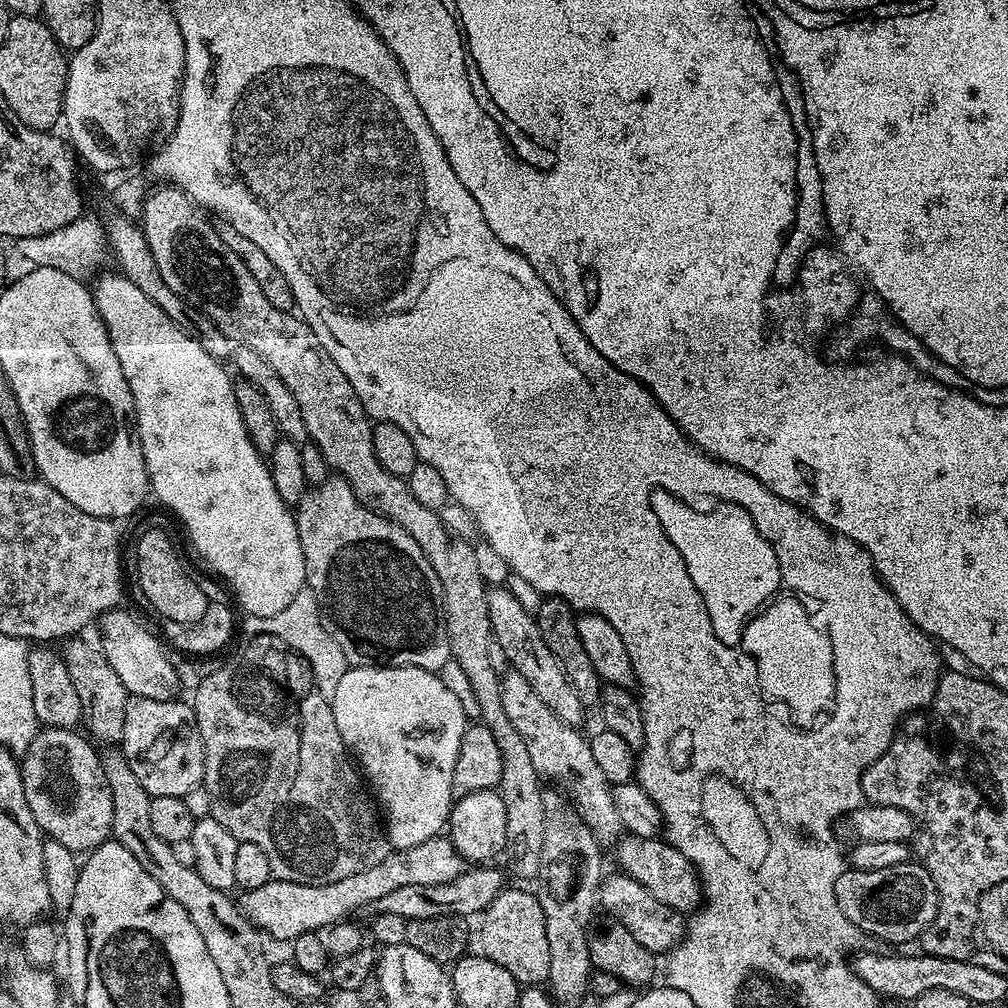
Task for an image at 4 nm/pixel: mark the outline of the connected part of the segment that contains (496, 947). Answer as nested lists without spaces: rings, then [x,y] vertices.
[[[505,887],[503,892],[490,902],[490,906],[482,913],[480,924],[480,948],[483,955],[489,956],[498,966],[510,970],[514,978],[522,986],[540,986],[547,981],[550,974],[550,942],[546,938],[546,914],[542,914],[542,906],[535,891],[524,888]]]

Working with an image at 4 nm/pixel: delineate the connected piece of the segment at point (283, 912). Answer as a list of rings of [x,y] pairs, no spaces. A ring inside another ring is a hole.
[[[439,836],[419,843],[418,846],[399,848],[361,873],[326,884],[300,884],[289,880],[269,880],[264,886],[243,891],[239,898],[241,912],[259,931],[291,942],[298,934],[321,931],[366,905],[375,905],[383,895],[403,886],[444,885],[465,871],[466,862],[453,846],[449,837]]]

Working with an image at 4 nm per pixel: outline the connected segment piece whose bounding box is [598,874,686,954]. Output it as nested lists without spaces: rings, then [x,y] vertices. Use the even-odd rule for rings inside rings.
[[[608,874],[601,879],[598,893],[599,907],[603,911],[605,908],[608,911],[605,913],[611,919],[622,922],[622,926],[626,926],[626,930],[630,930],[630,934],[634,934],[634,938],[638,938],[638,942],[642,942],[642,946],[646,946],[646,950],[650,950],[654,954],[671,952],[684,939],[685,913],[675,912],[670,906],[658,902],[654,898],[654,894],[650,894],[650,890],[646,890],[641,884],[634,882],[634,878],[623,874],[615,875]]]

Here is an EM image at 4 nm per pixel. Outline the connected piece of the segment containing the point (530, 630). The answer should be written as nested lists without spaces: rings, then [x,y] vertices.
[[[504,588],[487,589],[486,610],[490,610],[490,626],[492,636],[498,640],[503,647],[503,653],[510,665],[511,671],[522,674],[526,682],[530,682],[534,694],[562,718],[571,728],[579,729],[580,723],[584,720],[586,705],[578,699],[578,694],[570,686],[570,681],[566,679],[566,674],[562,674],[562,666],[558,666],[558,658],[550,654],[550,646],[542,642],[542,630],[538,630],[538,622],[535,615],[515,596],[512,592],[507,592]]]

